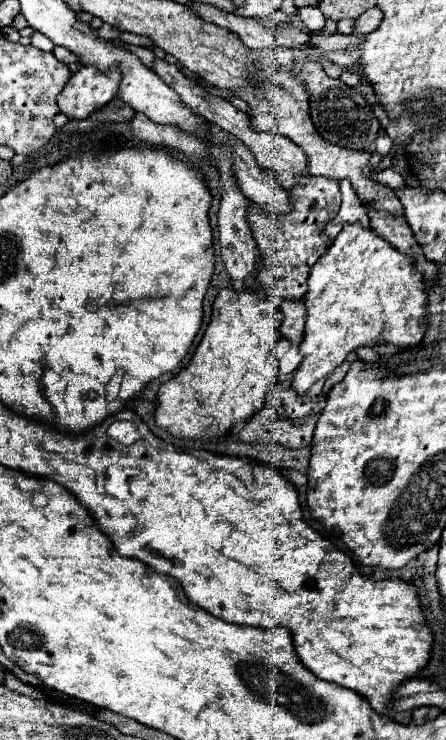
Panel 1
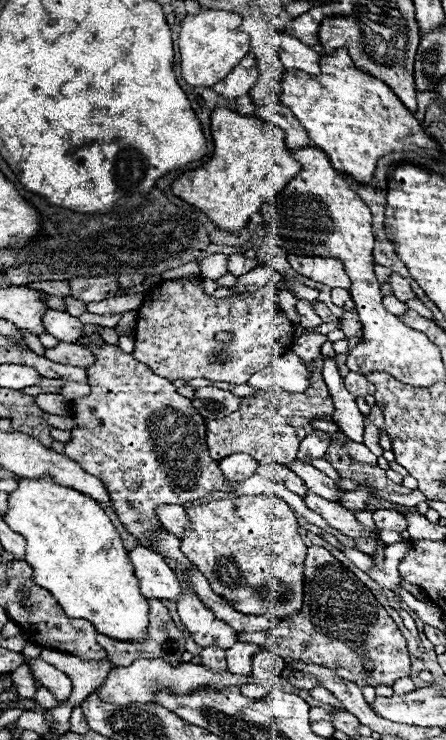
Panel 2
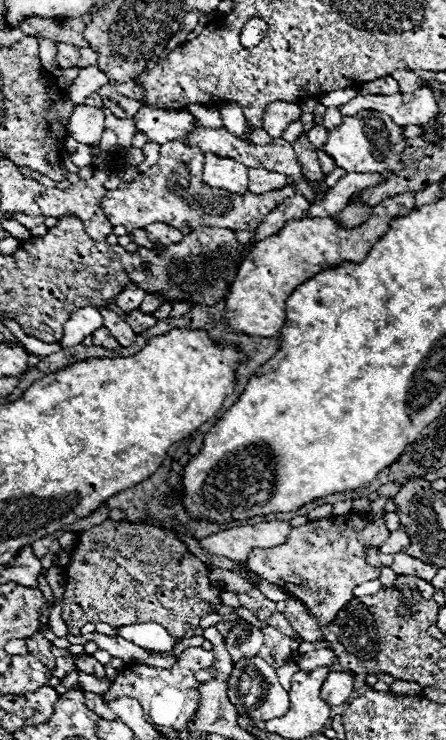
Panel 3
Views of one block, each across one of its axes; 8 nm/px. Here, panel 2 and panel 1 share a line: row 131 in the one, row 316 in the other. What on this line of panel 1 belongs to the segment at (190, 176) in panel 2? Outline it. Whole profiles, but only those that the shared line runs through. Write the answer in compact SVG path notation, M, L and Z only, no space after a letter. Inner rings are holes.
M220 290L220 294L214 300L210 324L190 364L184 370L180 370L180 374L176 374L172 380L162 384L158 390L158 406L154 414L156 426L166 430L174 438L204 442L230 432L240 422L250 420L264 406L266 394L278 376L279 362L274 356L274 346L280 338L280 320L280 308L268 300L258 300L252 290Z

